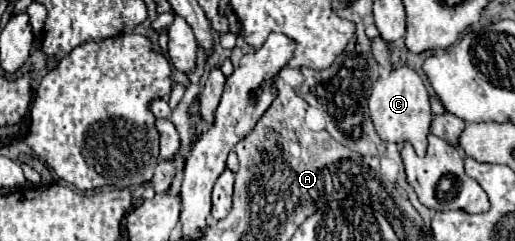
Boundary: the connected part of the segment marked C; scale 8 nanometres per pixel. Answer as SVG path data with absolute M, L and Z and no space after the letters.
M398 67L382 73L378 81L372 85L372 95L368 97L368 109L382 141L394 141L394 143L410 141L418 155L426 153L428 145L426 135L430 131L432 111L428 103L428 91L414 69Z

